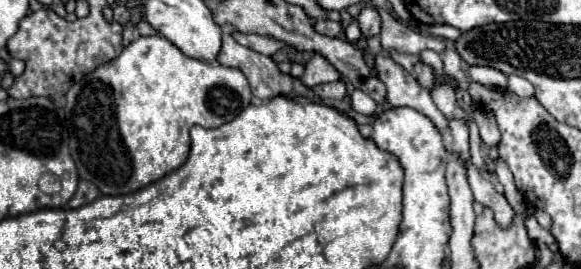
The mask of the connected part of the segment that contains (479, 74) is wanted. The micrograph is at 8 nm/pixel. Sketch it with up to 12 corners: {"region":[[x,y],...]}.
{"region":[[471,66],[469,78],[497,90],[507,88],[507,76],[487,66]]}

